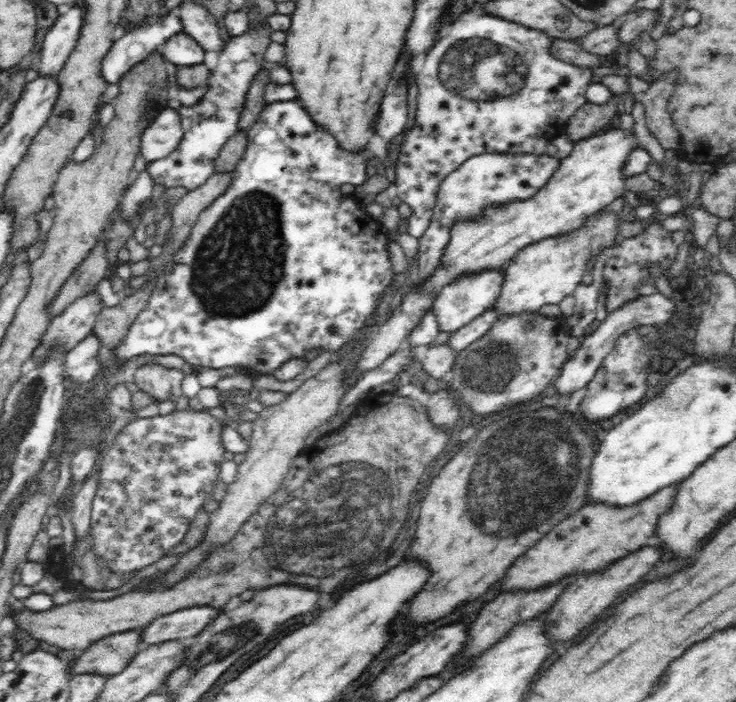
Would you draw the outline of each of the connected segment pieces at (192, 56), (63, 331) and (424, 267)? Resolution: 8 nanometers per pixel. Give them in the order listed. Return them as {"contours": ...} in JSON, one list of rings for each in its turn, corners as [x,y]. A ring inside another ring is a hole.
{"contours":[[[[184,32],[172,36],[157,51],[178,68],[200,65],[203,63],[205,51],[192,36]]],[[[92,291],[65,308],[60,316],[49,323],[43,338],[40,338],[39,346],[36,346],[27,361],[27,368],[43,365],[58,351],[67,354],[71,348],[92,334],[103,307],[98,294]]],[[[488,152],[466,159],[442,182],[433,206],[429,227],[419,238],[419,273],[422,278],[430,276],[440,266],[442,250],[448,246],[450,228],[456,220],[476,218],[488,204],[502,204],[510,200],[524,200],[544,187],[552,174],[559,168],[558,160],[546,154],[499,154]]]]}

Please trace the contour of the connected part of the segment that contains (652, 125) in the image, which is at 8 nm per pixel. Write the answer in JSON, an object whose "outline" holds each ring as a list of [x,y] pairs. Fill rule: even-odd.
{"outline":[[[677,72],[651,84],[646,93],[638,97],[645,109],[645,125],[660,141],[665,150],[680,148],[680,135],[668,113],[670,96],[674,93]]]}

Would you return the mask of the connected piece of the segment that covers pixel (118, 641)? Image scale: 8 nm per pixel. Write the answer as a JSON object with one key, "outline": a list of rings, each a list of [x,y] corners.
{"outline":[[[140,630],[105,636],[79,651],[78,658],[68,666],[68,675],[92,673],[111,677],[128,666],[140,646]]]}

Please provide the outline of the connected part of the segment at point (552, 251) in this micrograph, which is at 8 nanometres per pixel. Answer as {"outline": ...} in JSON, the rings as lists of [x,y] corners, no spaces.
{"outline":[[[616,214],[592,216],[582,228],[572,230],[570,234],[556,234],[556,237],[525,246],[505,264],[503,286],[500,286],[499,298],[490,309],[497,312],[499,318],[504,318],[522,312],[536,312],[544,304],[559,304],[562,298],[572,295],[573,290],[581,285],[588,258],[596,256],[600,248],[606,248],[616,238],[616,228]]]}

